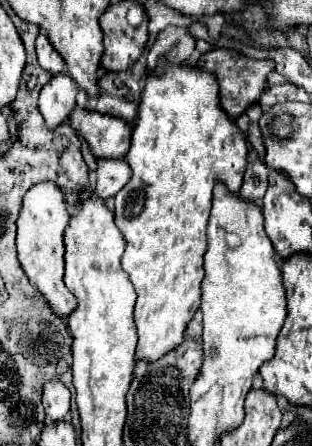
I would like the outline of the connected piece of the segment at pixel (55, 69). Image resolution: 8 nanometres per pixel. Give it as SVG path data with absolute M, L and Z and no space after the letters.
M40 30L38 38L36 38L36 56L38 56L38 64L50 74L60 74L66 68L60 54L56 50L52 50L52 44L48 42L44 30Z

